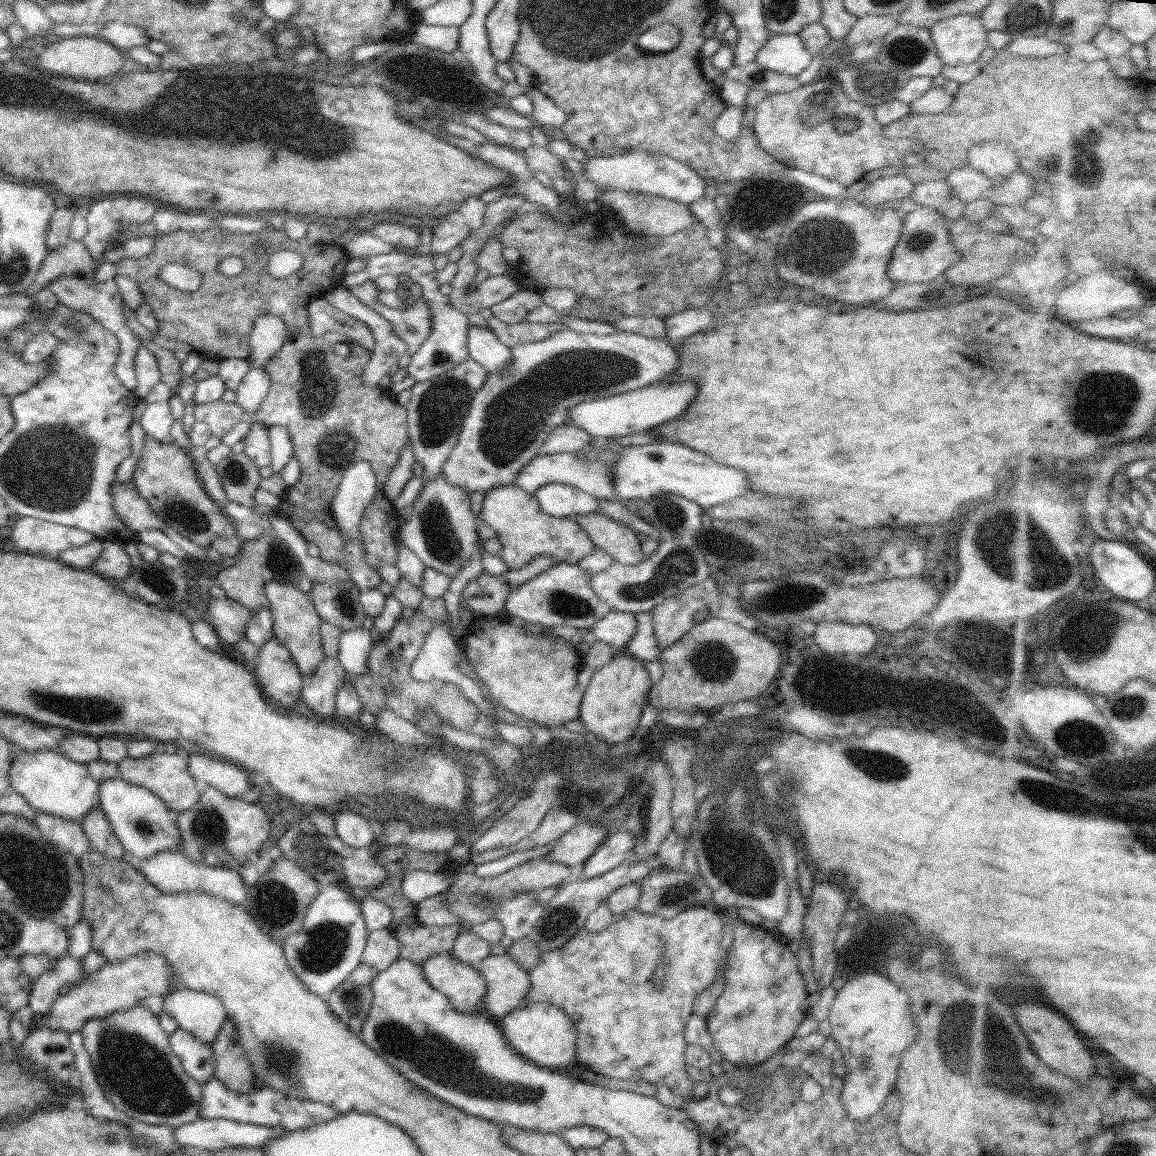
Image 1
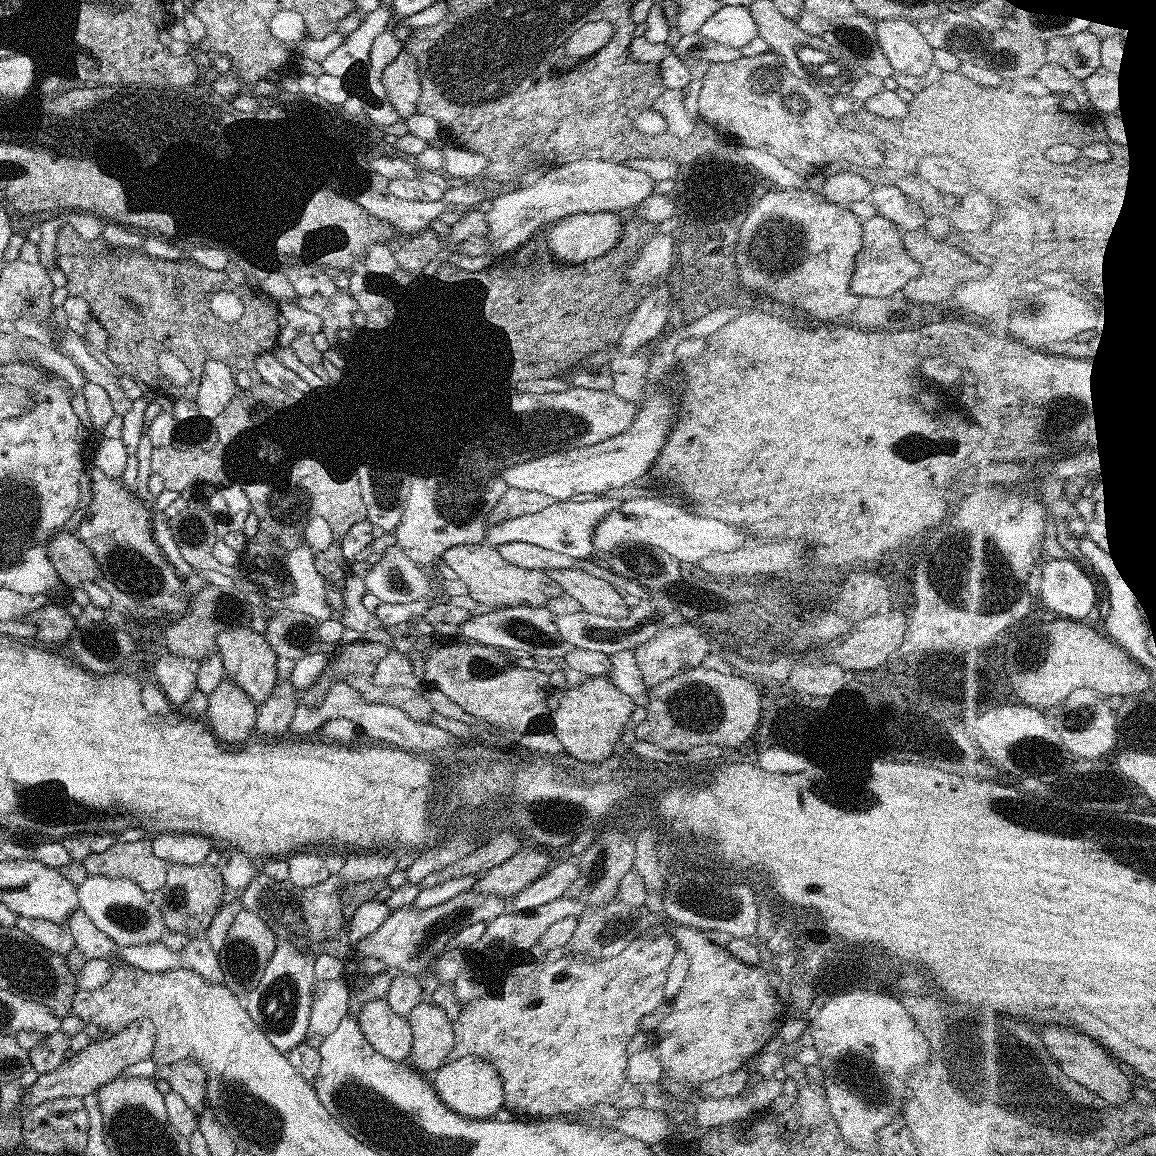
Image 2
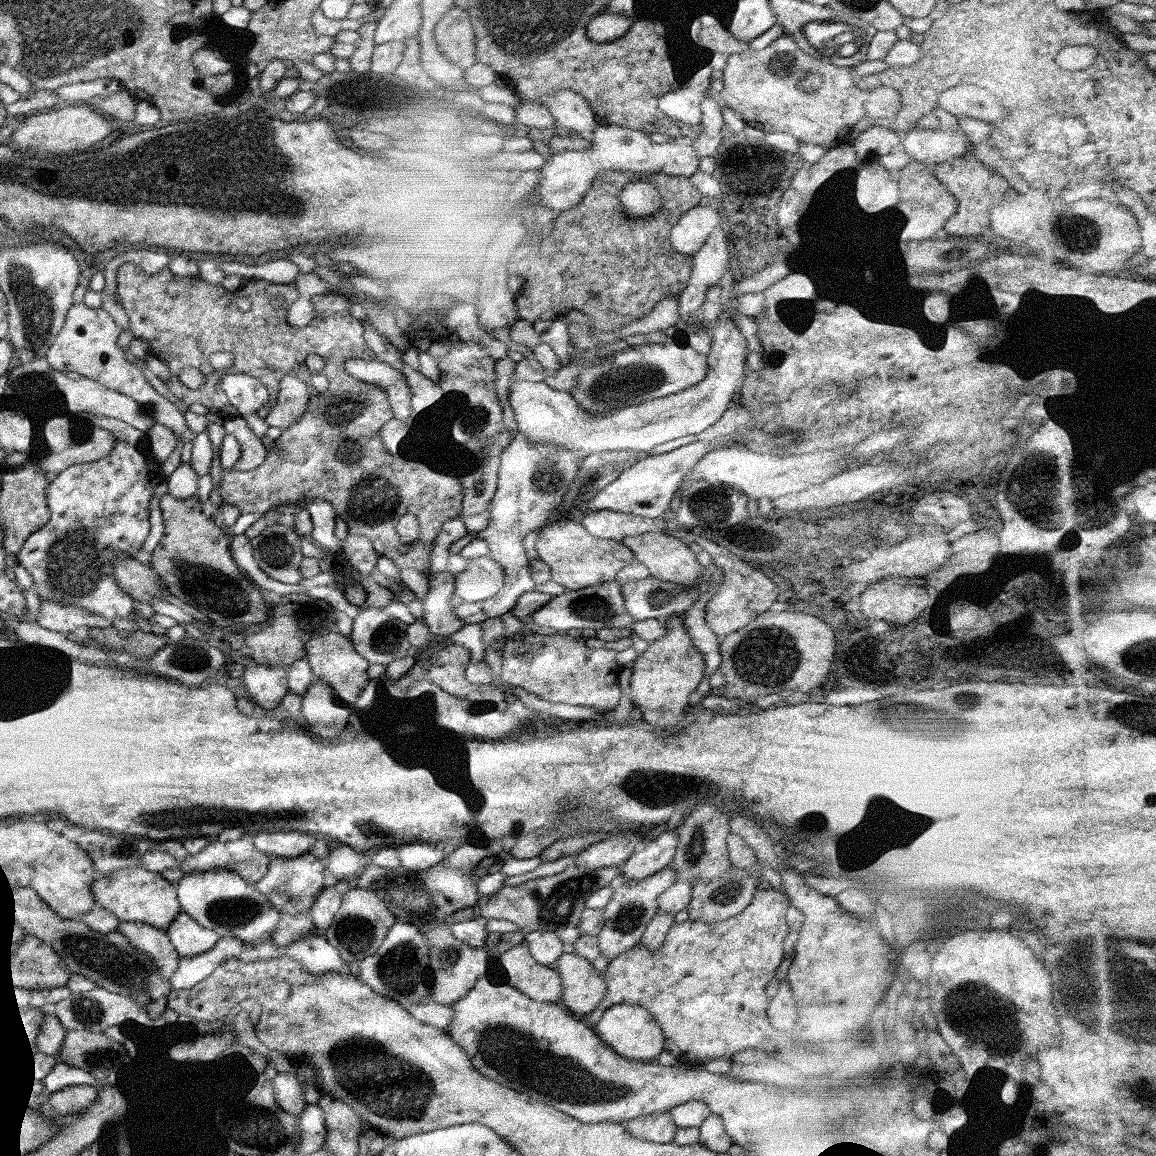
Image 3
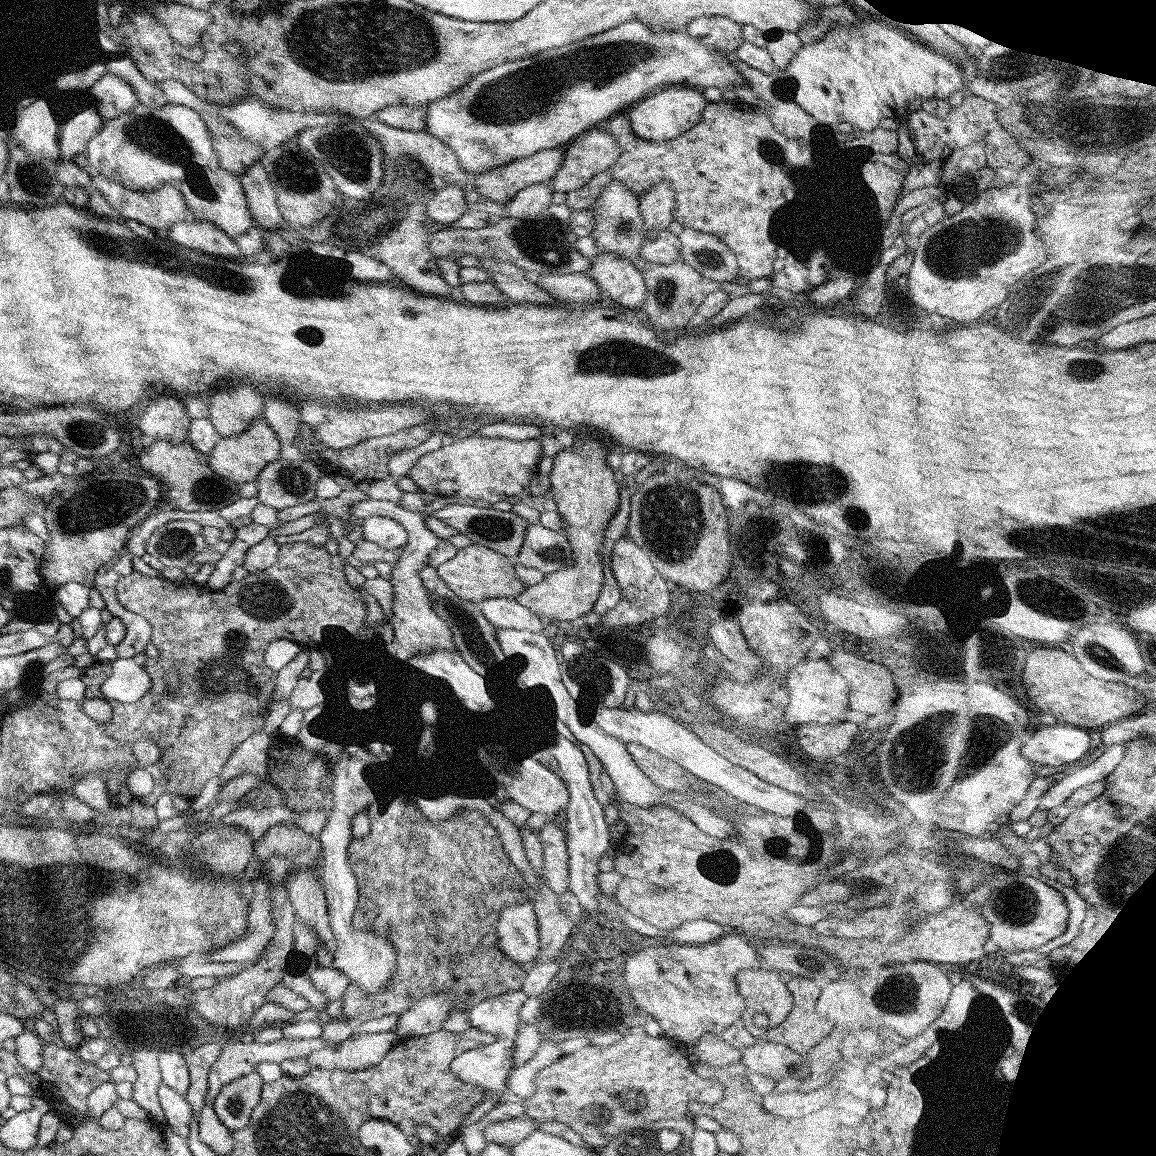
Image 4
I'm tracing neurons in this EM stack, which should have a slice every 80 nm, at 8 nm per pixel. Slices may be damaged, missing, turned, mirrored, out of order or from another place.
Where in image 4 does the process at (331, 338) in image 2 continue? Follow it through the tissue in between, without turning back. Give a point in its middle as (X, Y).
(305, 852)

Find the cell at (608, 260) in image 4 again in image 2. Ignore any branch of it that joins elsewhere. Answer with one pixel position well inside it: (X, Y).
(552, 886)

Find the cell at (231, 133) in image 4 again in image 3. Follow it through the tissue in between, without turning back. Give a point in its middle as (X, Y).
(289, 929)

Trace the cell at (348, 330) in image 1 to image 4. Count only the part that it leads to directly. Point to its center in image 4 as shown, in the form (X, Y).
(288, 676)

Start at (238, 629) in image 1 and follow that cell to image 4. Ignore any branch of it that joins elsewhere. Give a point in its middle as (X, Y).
(167, 419)

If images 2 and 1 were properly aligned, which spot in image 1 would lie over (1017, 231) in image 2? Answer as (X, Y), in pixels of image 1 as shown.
(1067, 203)

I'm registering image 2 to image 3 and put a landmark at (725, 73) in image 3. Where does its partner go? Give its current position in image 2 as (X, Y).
(705, 81)

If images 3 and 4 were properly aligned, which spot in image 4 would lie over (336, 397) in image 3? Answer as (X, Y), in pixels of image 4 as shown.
(216, 688)

